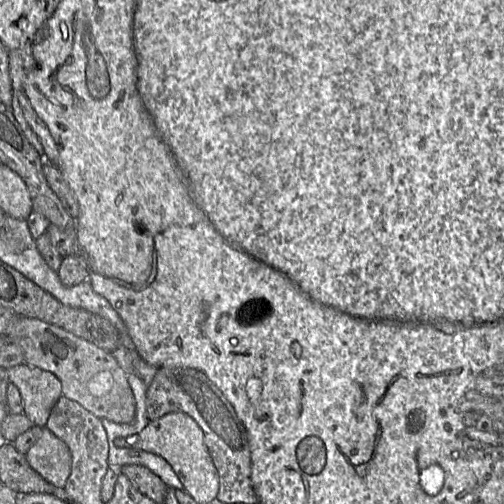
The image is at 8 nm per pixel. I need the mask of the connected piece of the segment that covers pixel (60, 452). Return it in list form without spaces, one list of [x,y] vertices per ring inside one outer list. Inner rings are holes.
[[[43,429],[25,456],[29,465],[45,480],[56,487],[65,486],[71,473],[71,452],[67,444],[49,429]]]

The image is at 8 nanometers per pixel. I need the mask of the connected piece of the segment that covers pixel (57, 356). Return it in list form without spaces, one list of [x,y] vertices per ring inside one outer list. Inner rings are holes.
[[[27,317],[13,319],[5,337],[21,347],[26,365],[49,371],[59,378],[63,397],[79,403],[100,419],[118,424],[134,420],[134,395],[112,352],[106,352],[56,325]]]

